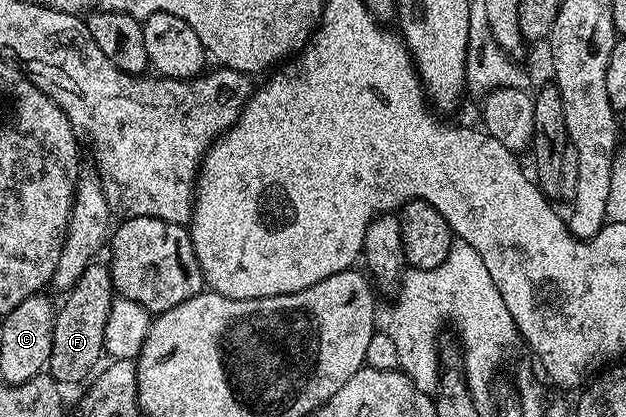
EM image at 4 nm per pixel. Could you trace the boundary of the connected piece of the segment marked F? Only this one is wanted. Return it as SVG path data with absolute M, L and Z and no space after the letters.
M96 262L90 264L85 274L77 278L70 292L62 297L63 304L61 300L55 314L49 365L49 374L59 385L79 383L82 385L100 367L99 359L105 356L103 339L106 320L109 318L112 301L116 296L117 293L111 281L110 267L106 263Z

